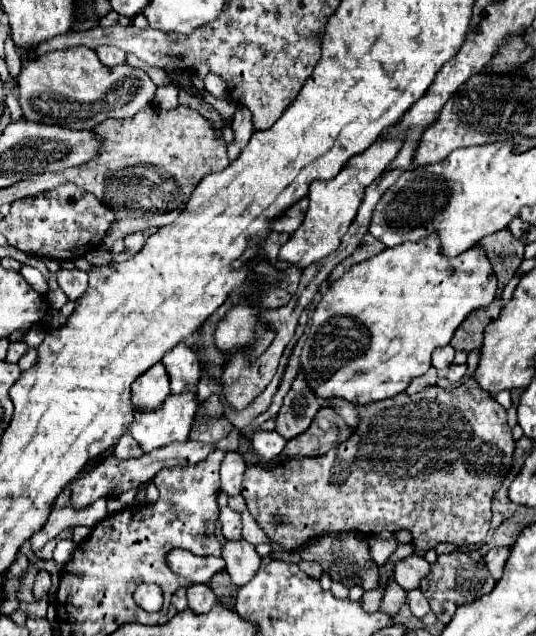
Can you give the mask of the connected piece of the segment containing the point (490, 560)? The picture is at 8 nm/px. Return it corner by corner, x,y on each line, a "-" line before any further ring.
498,547
498,549
490,549
484,555
484,565
488,567
488,571
492,573
492,577
496,581
501,579
504,572
504,563
508,559
508,547

